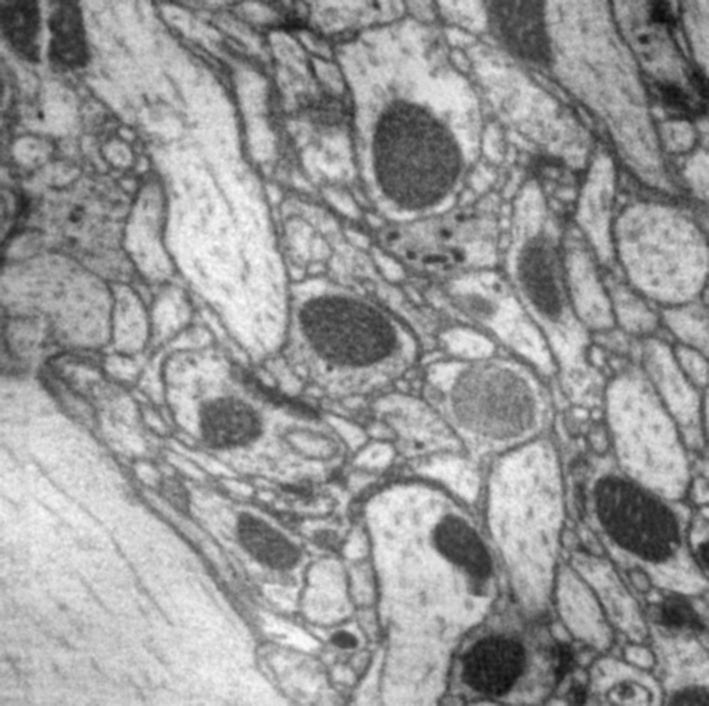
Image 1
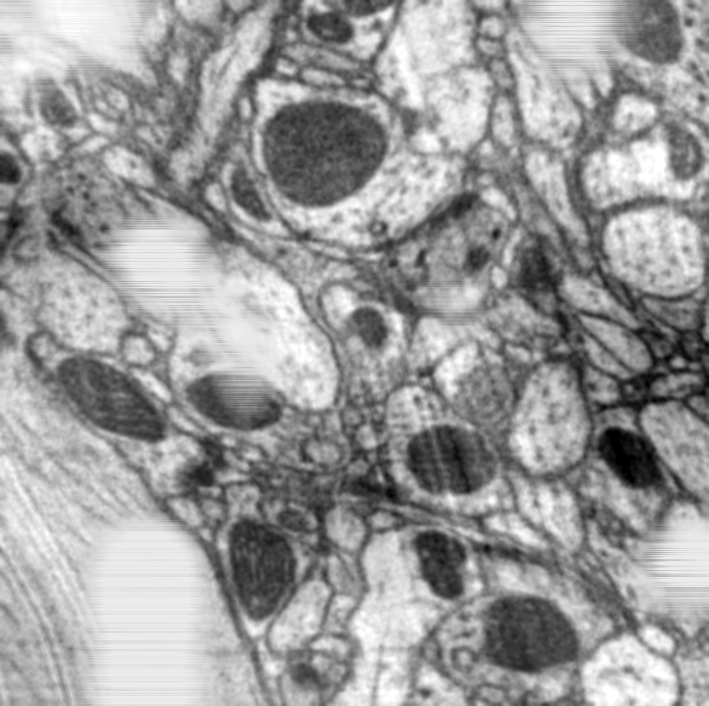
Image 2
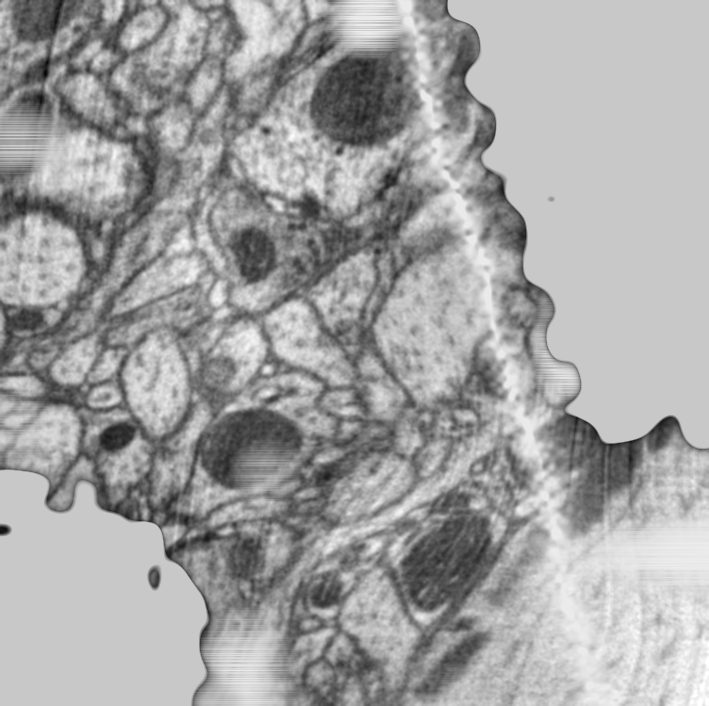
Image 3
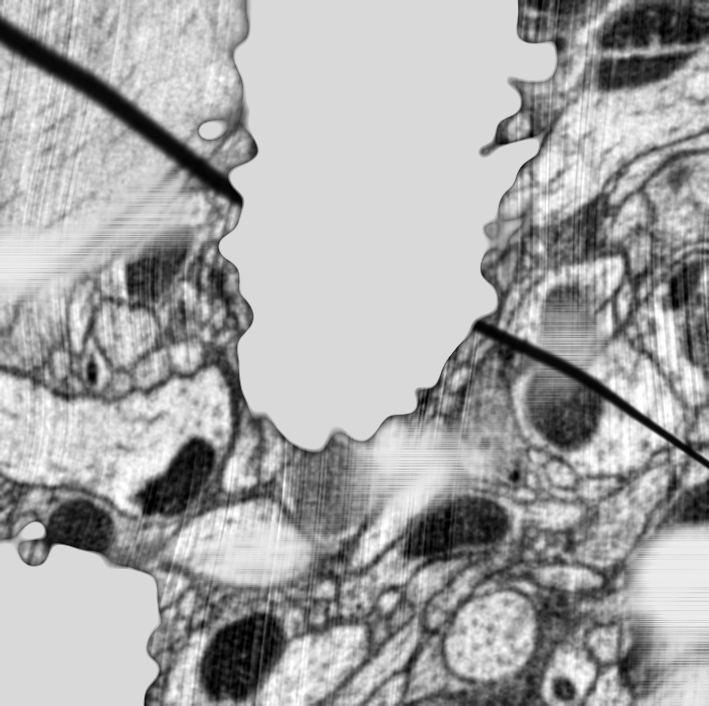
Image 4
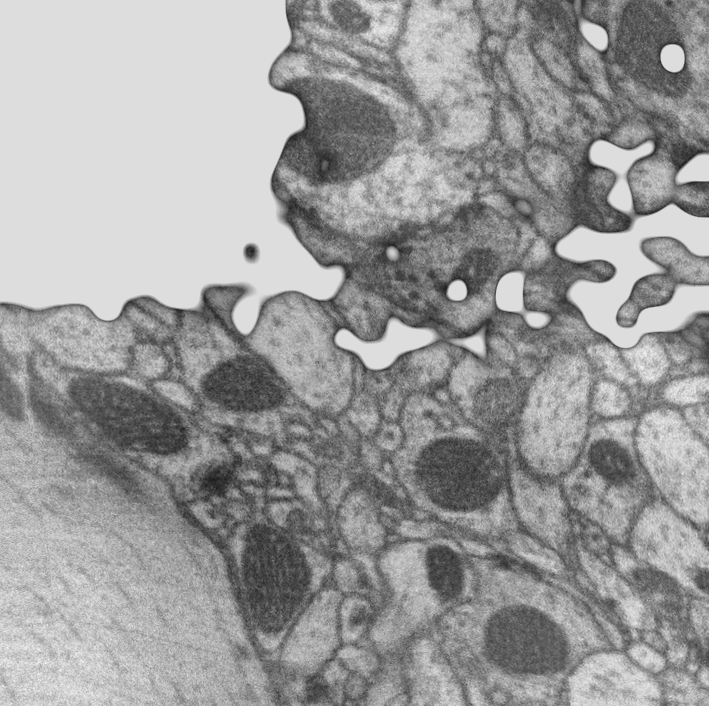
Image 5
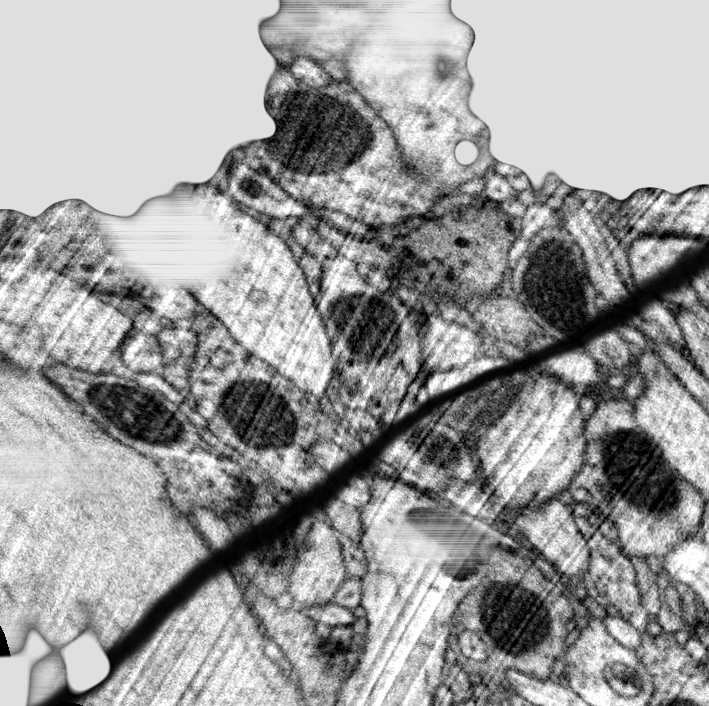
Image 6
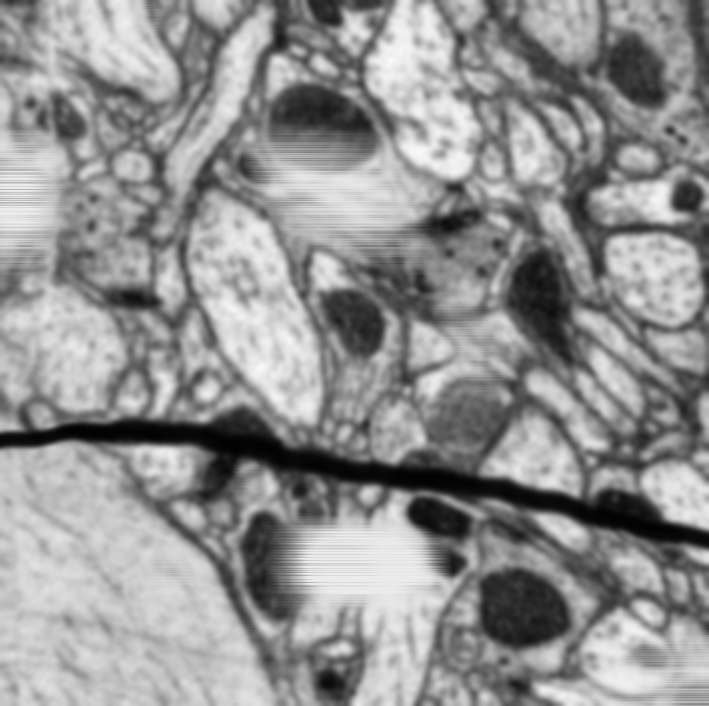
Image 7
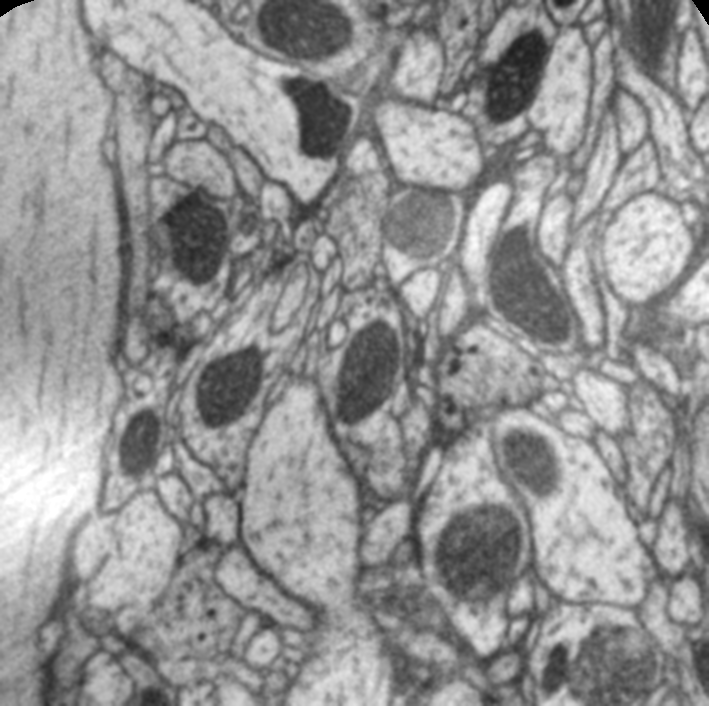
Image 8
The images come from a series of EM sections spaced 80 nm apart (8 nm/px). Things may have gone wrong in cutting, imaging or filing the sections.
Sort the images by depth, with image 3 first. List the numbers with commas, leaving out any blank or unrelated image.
3, 5, 2, 7, 6, 8, 4, 1

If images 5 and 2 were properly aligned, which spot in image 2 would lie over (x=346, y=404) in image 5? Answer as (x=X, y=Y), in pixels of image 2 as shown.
(x=336, y=409)

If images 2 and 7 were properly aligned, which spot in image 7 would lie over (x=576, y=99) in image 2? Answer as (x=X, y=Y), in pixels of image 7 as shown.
(x=567, y=138)

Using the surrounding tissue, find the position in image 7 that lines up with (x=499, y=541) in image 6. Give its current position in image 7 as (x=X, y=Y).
(x=496, y=526)

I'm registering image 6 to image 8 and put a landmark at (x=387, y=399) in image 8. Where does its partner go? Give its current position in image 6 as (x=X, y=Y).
(x=361, y=289)

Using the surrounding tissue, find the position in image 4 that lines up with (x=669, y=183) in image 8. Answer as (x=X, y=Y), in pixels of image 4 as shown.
(x=455, y=693)

